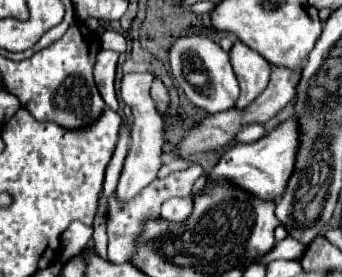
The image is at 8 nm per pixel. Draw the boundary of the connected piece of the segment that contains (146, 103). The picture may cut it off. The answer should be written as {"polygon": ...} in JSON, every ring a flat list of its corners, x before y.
{"polygon":[[145,71,145,73,129,73,121,81,121,99,131,107,133,119,131,119,131,149,127,153,121,179,117,185,117,197,121,201,133,199,147,183,151,183,157,177,157,171,163,165,163,115,155,109,155,103,149,95,151,83,155,75]]}

